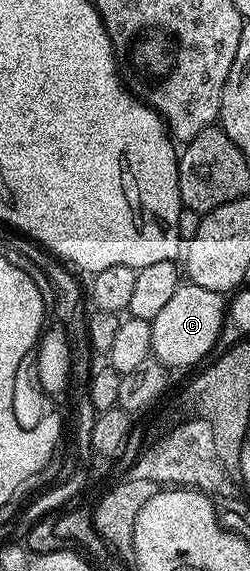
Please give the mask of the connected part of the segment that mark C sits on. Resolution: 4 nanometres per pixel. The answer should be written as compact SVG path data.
M180 283L177 291L173 291L169 304L152 319L151 322L151 351L154 360L167 366L168 370L187 369L195 365L207 352L219 344L219 335L225 329L225 297L217 291L205 291L205 287L197 287L190 283Z

